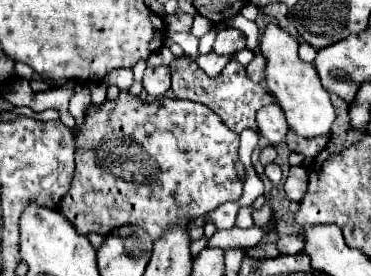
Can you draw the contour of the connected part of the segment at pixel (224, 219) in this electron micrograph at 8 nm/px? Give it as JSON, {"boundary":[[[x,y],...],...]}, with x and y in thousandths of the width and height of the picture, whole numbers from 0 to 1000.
{"boundary":[[[612,732],[612,739],[590,746],[585,761],[574,761],[569,775],[558,775],[558,797],[580,804],[580,819],[590,833],[628,826],[633,819],[633,790],[639,790],[639,761],[644,761],[644,739],[639,732]]]}

